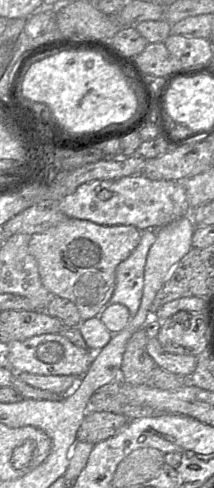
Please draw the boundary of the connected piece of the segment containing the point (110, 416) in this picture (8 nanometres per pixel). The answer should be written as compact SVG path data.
M88 411L77 432L77 441L95 445L118 434L129 421L124 415L104 411Z

